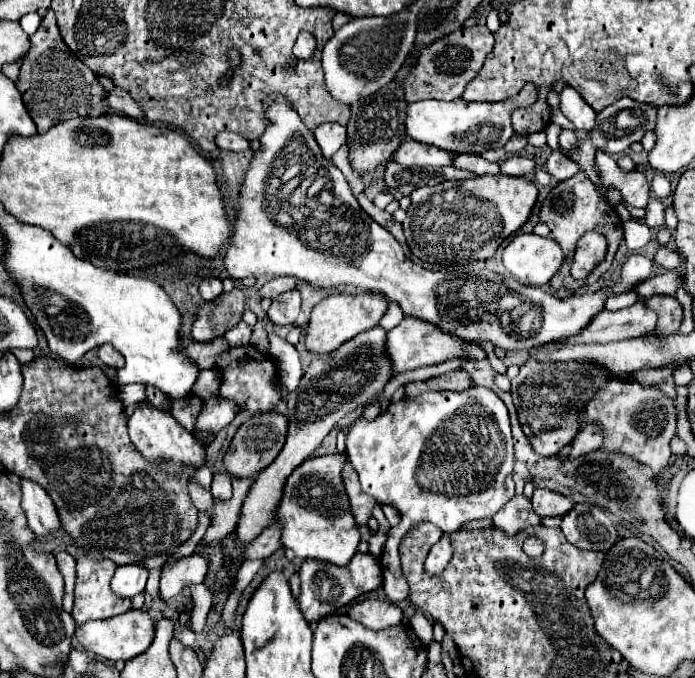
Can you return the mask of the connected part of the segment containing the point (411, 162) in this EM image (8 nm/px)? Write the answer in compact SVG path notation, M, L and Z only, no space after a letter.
M404 140L394 152L392 160L402 166L450 166L454 154L438 150L436 146L422 146L414 140Z

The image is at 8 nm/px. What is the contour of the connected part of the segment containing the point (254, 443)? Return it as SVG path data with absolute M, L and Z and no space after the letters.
M278 412L254 414L250 420L246 420L238 428L238 432L224 456L226 472L234 478L248 478L248 476L258 474L260 470L264 470L282 450L282 446L286 442L286 432L288 432L288 418L284 414L278 414Z

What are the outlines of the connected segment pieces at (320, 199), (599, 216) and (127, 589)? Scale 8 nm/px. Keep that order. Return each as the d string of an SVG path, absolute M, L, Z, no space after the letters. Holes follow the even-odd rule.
M272 96L268 118L272 124L262 134L262 146L254 154L246 172L236 228L224 258L226 270L234 280L246 276L292 276L318 288L354 286L358 290L382 294L390 302L398 302L404 316L430 322L464 342L492 342L498 348L522 350L578 334L578 330L582 330L582 326L604 308L610 294L630 290L652 272L650 258L632 254L622 268L620 282L610 292L558 298L538 288L538 302L534 302L536 308L532 310L522 302L522 298L518 298L518 294L514 294L514 286L510 286L510 278L506 276L492 276L490 270L426 270L406 258L394 236L378 226L358 206L342 172L322 156L314 142L314 134L302 124L290 102L282 96ZM286 184L296 186L286 190ZM462 306L468 308L460 310Z
M578 172L574 178L570 180L564 180L564 182L558 182L552 192L546 196L544 204L540 206L540 222L544 222L550 230L552 230L552 238L560 244L560 248L564 250L564 264L560 266L558 274L554 274L554 278L548 282L550 288L554 292L558 290L568 290L568 292L576 292L580 290L582 286L588 286L588 284L594 284L612 264L614 260L614 254L616 254L616 248L618 244L622 242L622 228L620 228L620 218L616 216L614 208L606 202L600 200L594 184L590 182L590 178L584 174L584 172ZM584 232L600 232L606 240L608 240L608 250L606 250L606 258L598 264L598 268L594 268L584 280L574 280L572 274L570 274L570 264L572 264L572 258L574 258L574 246L576 242L582 238Z
M136 564L118 566L114 572L110 588L116 596L132 598L132 596L144 592L146 578L148 578L148 570L144 566L136 566Z

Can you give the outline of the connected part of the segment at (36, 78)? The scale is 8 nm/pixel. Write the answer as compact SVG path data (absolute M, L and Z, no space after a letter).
M48 8L46 16L42 18L40 30L34 36L30 36L30 42L32 46L26 58L22 60L16 88L22 94L28 114L38 126L38 134L48 132L62 120L102 116L110 110L106 102L106 88L100 84L98 74L94 74L86 64L82 64L76 58L76 54L70 52L70 48L64 44L52 8Z

